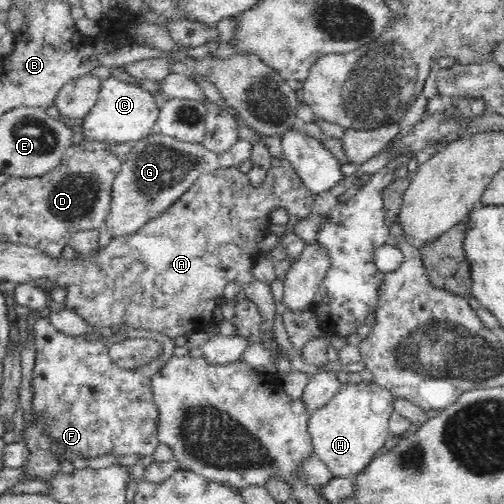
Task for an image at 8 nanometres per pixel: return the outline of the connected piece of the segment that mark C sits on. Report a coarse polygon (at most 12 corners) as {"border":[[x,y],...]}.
{"border":[[103,80],[83,138],[142,140],[156,131],[161,102],[150,90]]}

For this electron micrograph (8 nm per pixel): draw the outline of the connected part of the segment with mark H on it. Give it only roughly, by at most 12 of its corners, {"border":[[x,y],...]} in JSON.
{"border":[[376,382],[341,384],[309,414],[314,452],[356,479],[382,453],[395,412]]}

